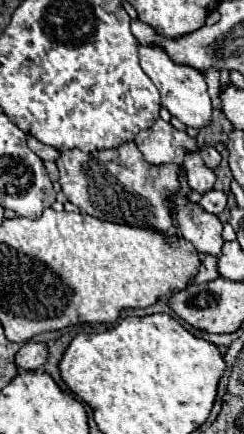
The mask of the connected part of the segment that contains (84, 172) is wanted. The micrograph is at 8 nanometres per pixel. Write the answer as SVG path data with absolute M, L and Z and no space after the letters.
M125 142L119 148L99 150L95 154L83 154L81 150L61 150L55 164L59 168L59 184L67 200L79 206L81 212L109 222L155 228L163 234L167 234L173 226L165 196L179 190L179 168L175 164L149 166L133 142Z

